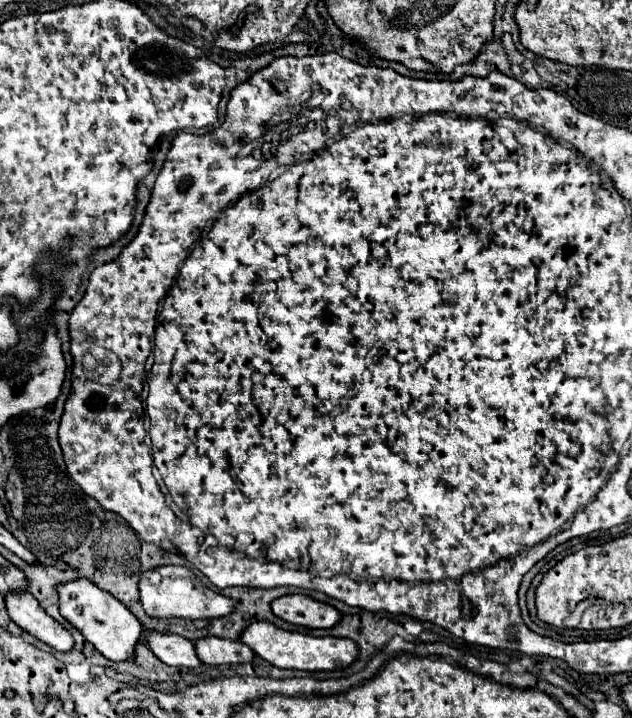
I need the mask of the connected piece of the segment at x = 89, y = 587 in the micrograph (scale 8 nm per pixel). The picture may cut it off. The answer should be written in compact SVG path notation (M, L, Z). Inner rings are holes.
M74 580L58 584L58 608L60 614L82 632L82 636L94 644L94 648L108 660L134 660L134 646L140 640L142 626L138 618L110 592L98 588L90 580Z

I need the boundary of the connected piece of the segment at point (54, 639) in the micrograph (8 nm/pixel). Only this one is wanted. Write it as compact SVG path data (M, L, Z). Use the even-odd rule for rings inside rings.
M26 592L26 596L4 596L4 602L6 602L8 616L22 630L50 644L58 652L72 650L74 638L70 636L70 632L60 622L56 622L52 616L48 616L30 592Z

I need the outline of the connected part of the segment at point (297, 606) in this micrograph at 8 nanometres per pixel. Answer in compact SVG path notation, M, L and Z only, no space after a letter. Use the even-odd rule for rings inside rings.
M288 594L276 598L272 602L272 612L290 624L306 628L332 628L340 620L340 612L336 608L312 600L304 594Z

